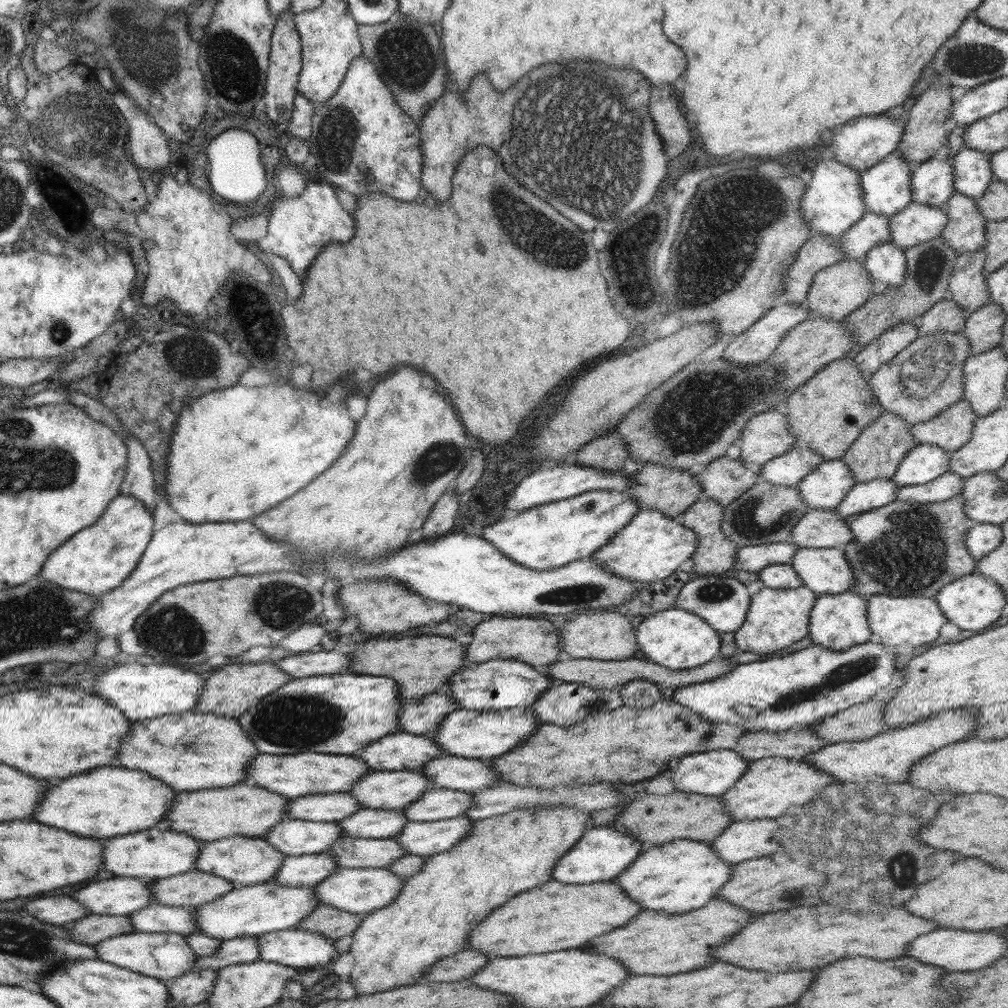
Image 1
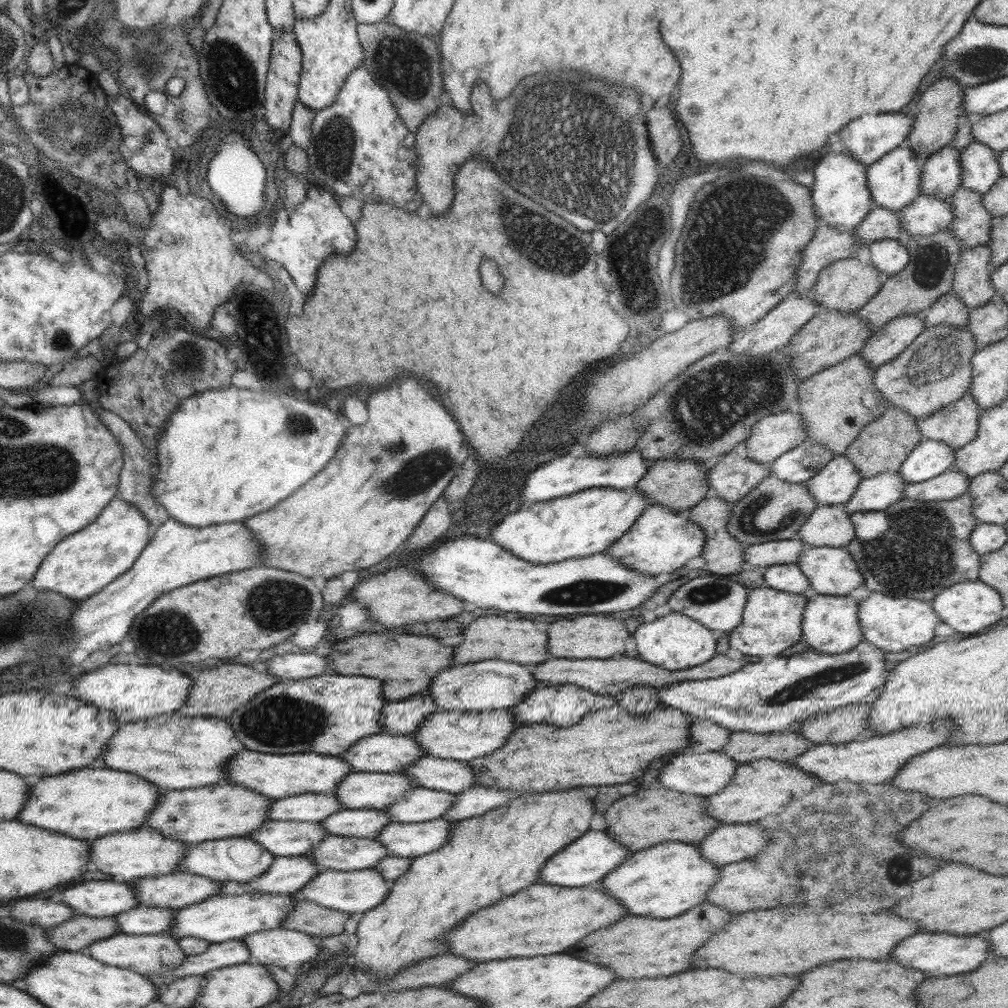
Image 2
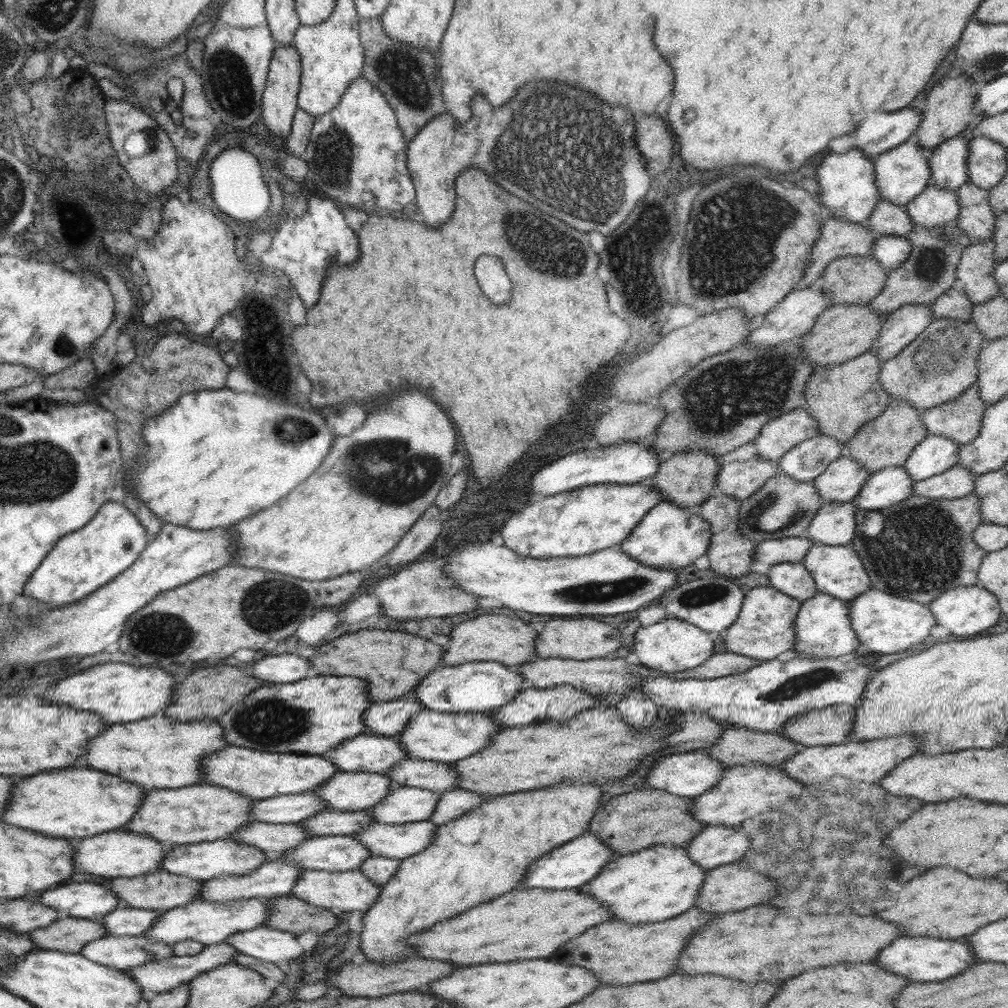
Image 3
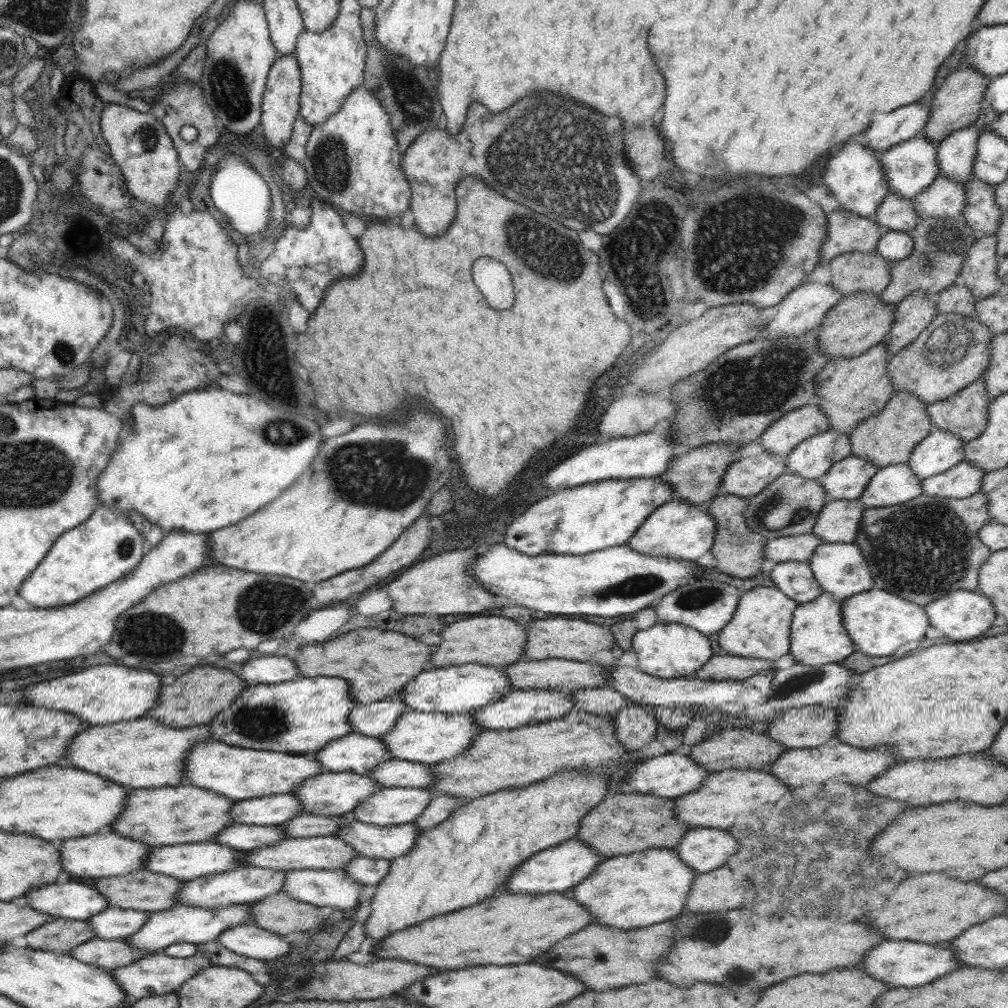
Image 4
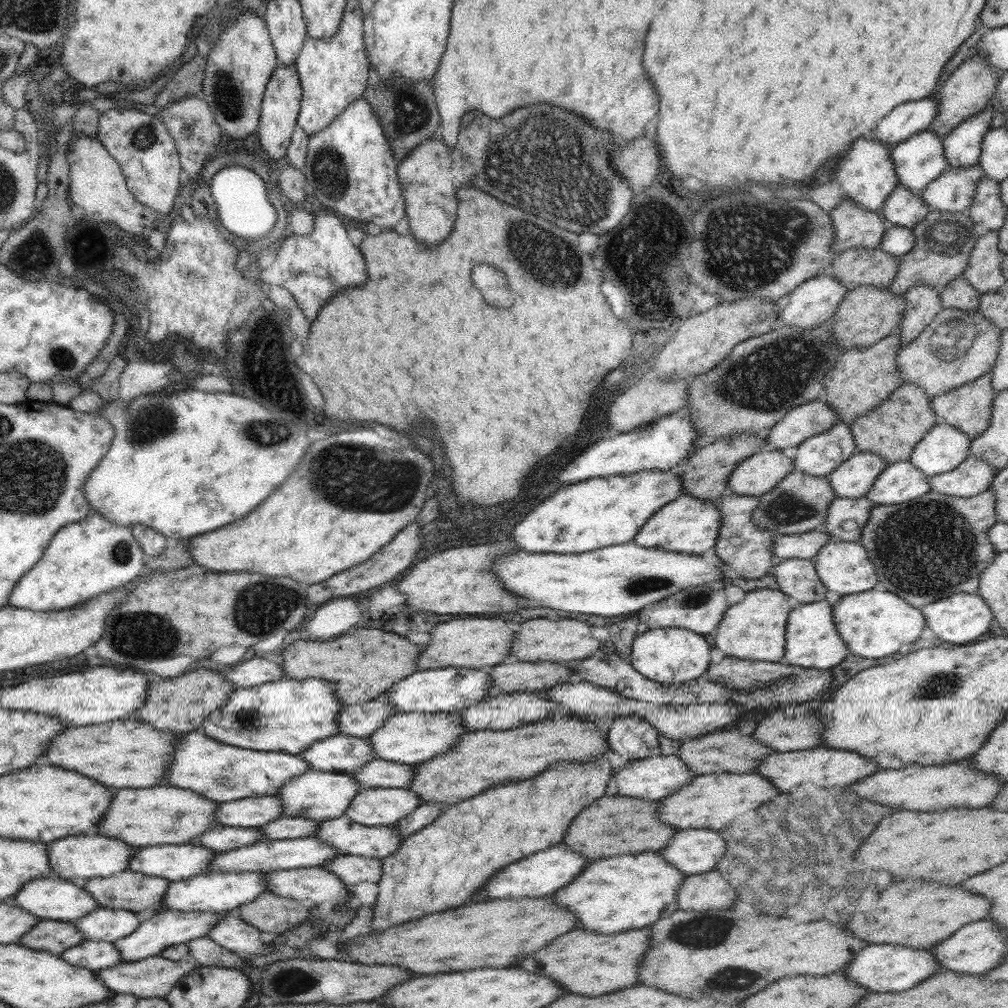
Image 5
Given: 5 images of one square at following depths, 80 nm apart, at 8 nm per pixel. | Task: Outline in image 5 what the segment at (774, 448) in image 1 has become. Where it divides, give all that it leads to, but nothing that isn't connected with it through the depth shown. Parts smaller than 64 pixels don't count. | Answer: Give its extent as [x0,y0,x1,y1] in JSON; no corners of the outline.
[764,401,839,452]

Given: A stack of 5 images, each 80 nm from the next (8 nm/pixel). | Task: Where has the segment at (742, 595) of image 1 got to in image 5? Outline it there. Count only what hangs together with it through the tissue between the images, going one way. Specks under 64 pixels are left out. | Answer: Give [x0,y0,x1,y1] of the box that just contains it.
[636,583,728,636]

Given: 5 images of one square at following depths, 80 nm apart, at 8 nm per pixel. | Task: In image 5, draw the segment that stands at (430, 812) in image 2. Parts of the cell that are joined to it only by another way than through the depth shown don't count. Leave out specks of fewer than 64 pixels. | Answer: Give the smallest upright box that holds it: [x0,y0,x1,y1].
[344,788,420,826]

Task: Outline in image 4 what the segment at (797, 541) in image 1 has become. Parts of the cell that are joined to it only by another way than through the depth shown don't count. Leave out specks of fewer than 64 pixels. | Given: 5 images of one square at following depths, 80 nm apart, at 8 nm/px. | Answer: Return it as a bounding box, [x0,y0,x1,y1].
[812,499,864,543]

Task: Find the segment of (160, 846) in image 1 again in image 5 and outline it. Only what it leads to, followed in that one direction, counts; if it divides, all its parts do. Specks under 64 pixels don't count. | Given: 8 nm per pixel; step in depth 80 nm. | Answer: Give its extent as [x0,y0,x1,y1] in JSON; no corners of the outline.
[48,834,136,888]

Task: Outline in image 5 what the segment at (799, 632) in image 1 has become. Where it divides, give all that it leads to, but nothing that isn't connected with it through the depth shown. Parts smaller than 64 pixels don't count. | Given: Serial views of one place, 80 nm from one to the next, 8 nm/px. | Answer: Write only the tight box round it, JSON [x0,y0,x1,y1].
[714,587,794,663]

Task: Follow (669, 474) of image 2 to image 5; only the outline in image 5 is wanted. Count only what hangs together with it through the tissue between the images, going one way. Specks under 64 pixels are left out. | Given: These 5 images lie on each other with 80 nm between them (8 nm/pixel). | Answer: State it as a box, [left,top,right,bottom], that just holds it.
[675,434,765,502]

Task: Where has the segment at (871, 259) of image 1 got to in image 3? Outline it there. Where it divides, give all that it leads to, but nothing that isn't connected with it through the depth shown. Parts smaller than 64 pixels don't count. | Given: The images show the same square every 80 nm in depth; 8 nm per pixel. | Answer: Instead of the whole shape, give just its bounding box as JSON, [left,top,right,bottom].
[872,236,911,272]

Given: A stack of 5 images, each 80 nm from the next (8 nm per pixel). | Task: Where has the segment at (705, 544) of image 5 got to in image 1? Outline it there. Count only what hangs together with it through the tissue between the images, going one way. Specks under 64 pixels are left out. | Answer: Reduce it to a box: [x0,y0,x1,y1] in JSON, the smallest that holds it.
[591,507,697,584]

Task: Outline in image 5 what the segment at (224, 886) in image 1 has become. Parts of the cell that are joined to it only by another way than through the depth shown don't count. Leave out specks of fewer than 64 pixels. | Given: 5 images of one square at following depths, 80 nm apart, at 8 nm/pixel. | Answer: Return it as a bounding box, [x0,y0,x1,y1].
[83,870,169,913]

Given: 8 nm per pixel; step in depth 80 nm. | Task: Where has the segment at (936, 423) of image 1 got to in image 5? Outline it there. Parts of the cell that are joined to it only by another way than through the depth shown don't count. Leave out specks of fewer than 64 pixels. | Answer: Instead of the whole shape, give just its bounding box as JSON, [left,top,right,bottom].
[931,370,995,439]

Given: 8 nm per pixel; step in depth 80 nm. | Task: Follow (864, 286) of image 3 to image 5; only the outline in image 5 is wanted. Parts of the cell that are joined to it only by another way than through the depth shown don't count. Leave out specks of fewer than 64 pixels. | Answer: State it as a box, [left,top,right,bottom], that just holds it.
[833,247,899,289]

